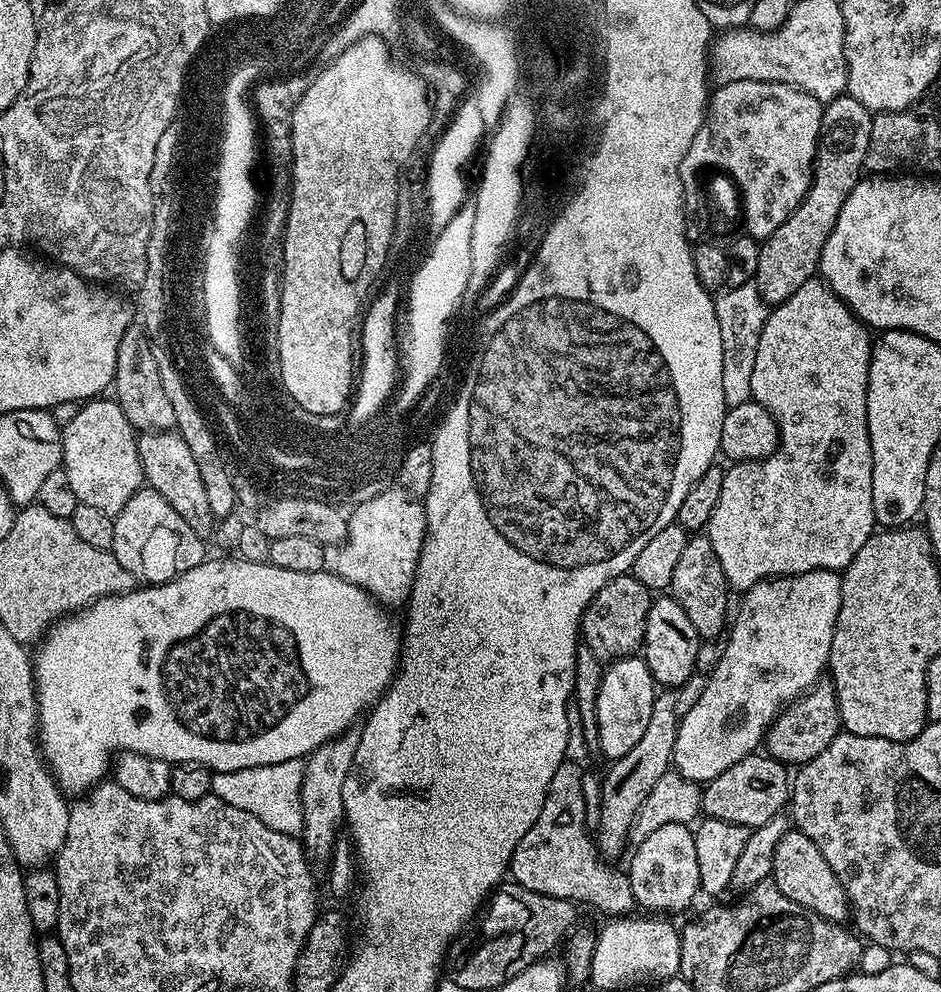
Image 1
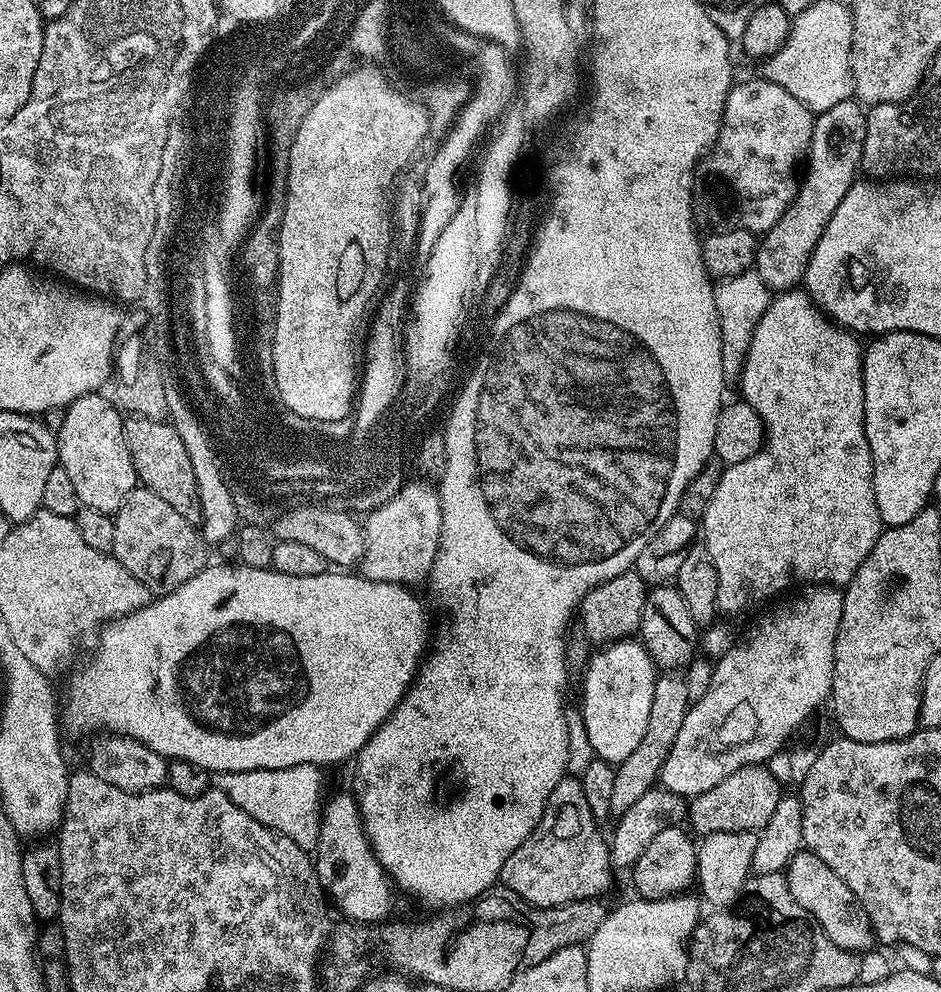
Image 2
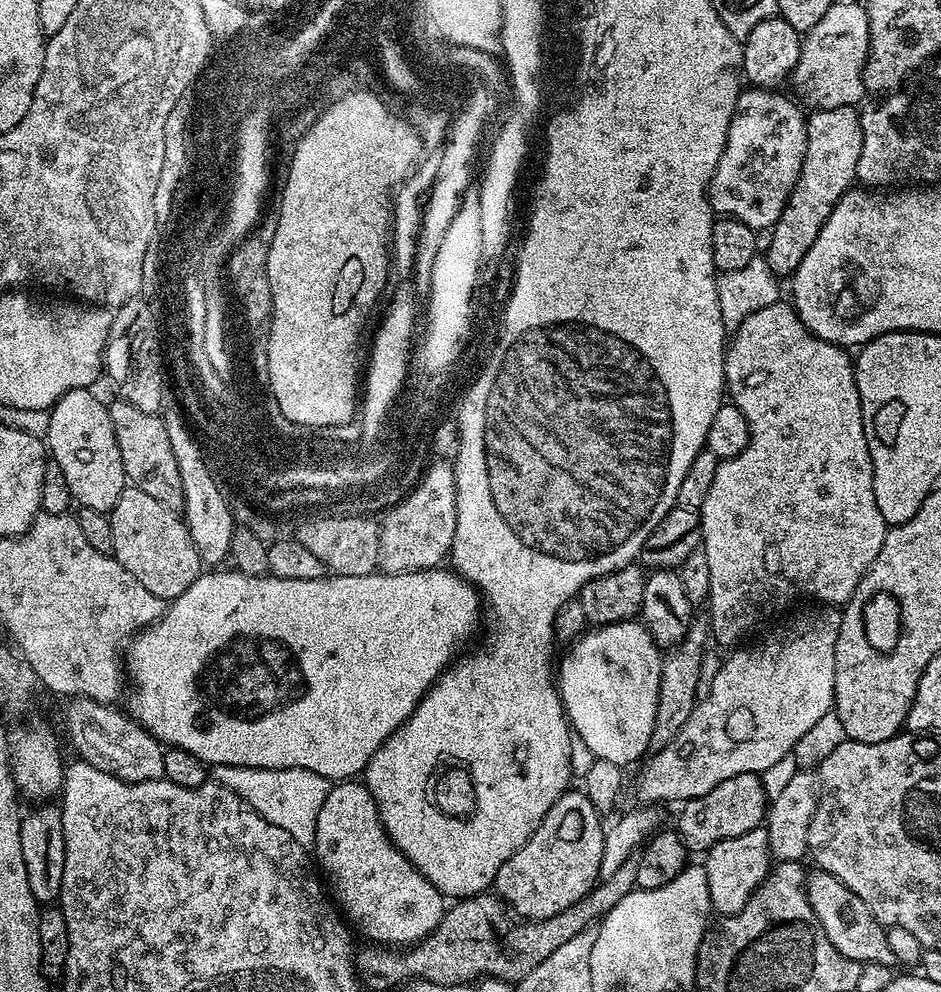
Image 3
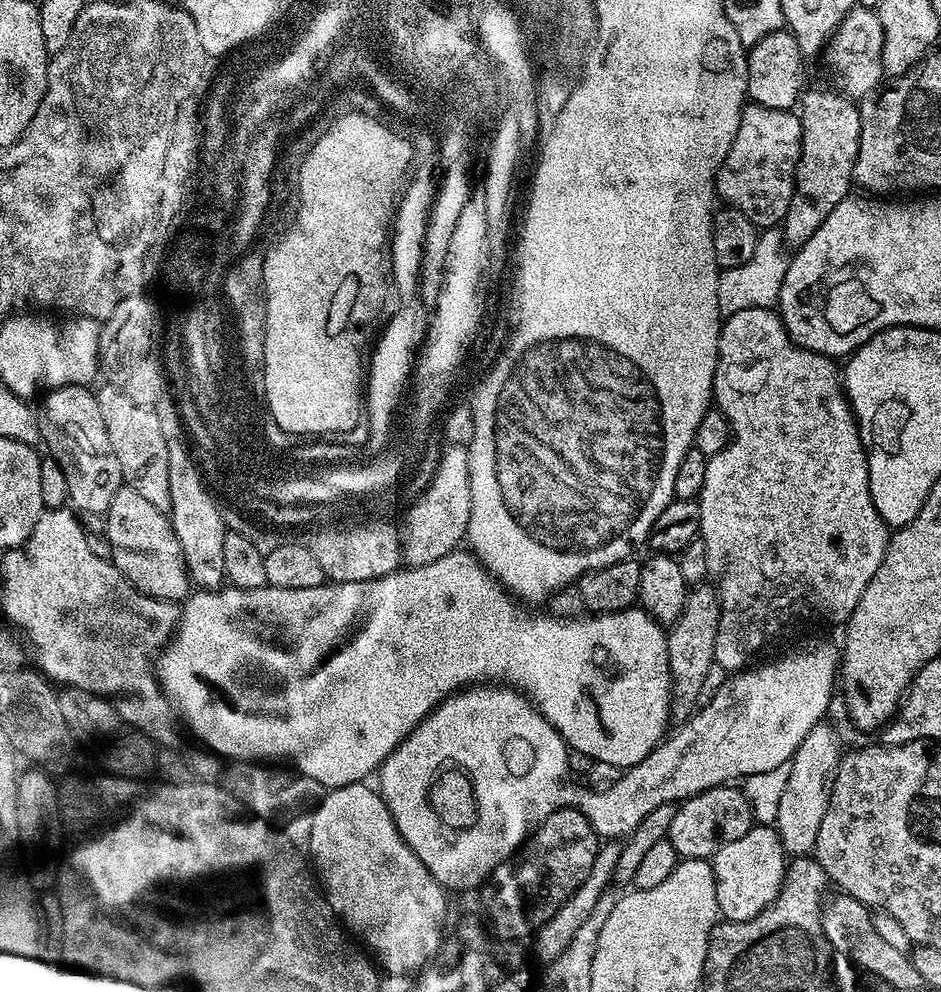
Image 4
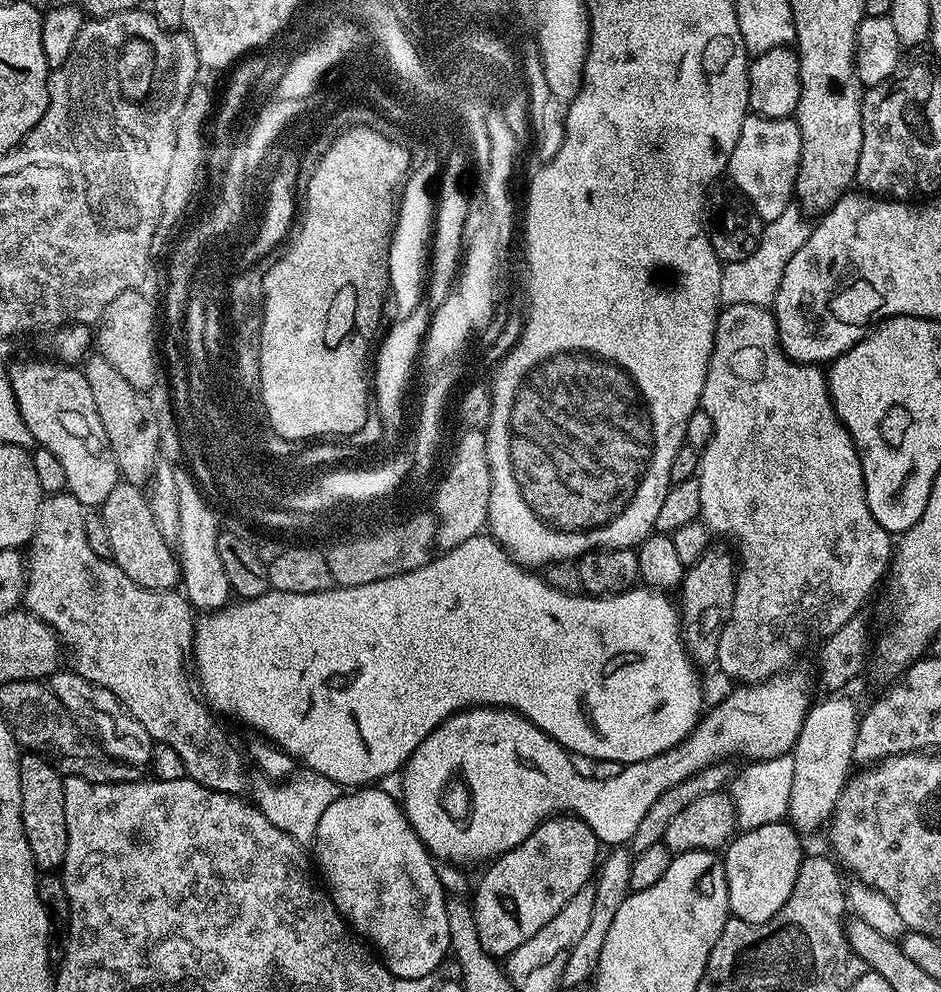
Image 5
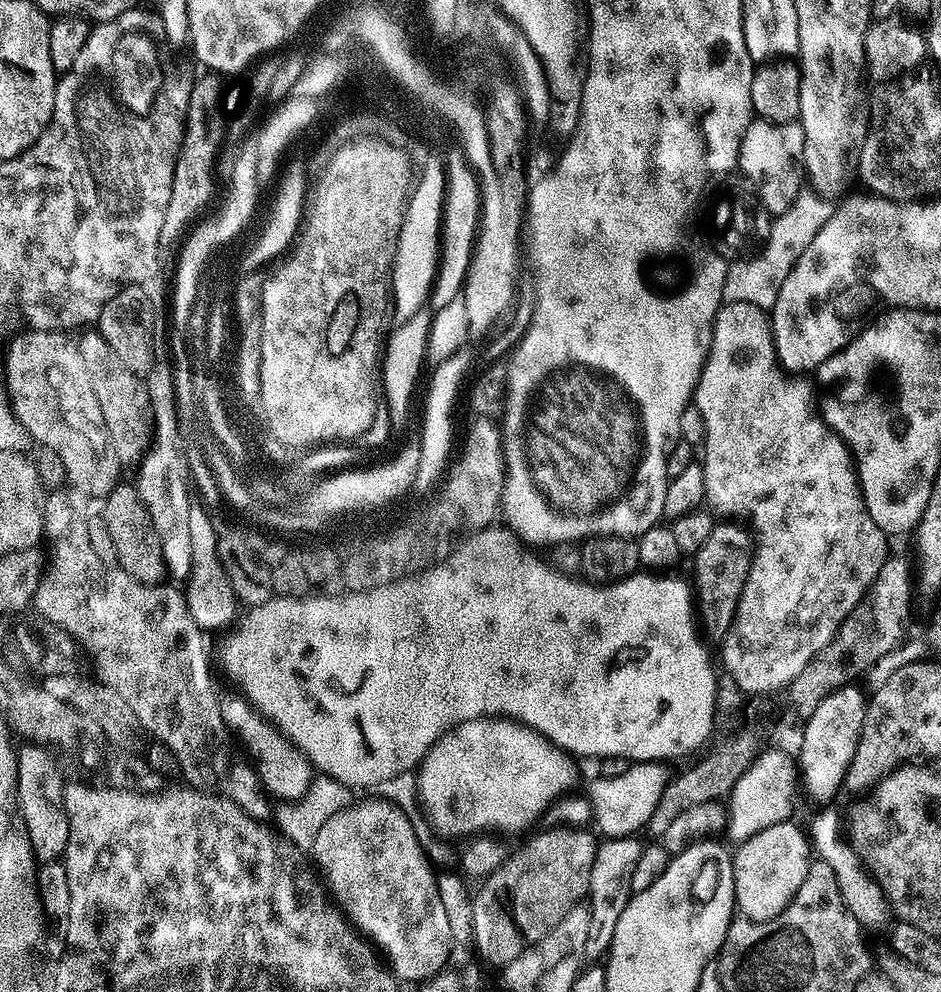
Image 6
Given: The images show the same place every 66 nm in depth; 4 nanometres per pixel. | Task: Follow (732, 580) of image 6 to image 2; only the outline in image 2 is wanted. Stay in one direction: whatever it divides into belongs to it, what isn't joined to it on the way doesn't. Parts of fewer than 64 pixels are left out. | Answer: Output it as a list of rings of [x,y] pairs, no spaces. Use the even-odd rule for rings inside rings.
[[[664,670],[657,675],[654,702],[650,702],[650,718],[646,722],[646,734],[642,734],[642,742],[638,742],[634,754],[615,765],[614,787],[610,793],[610,810],[613,814],[630,810],[630,806],[634,806],[634,802],[638,802],[642,794],[657,787],[660,767],[666,762],[666,754],[670,754],[670,746],[674,746],[674,738],[678,738],[678,730],[688,713],[690,701],[686,688],[687,679],[679,671]]]

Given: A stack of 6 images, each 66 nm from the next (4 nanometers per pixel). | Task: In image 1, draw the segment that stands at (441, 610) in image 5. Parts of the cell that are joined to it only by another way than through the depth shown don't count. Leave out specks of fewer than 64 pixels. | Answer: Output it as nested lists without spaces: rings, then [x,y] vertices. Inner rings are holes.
[[[208,558],[204,563],[194,566],[194,570],[186,570],[186,574],[175,576],[165,584],[137,586],[131,592],[123,592],[121,596],[104,596],[79,612],[56,621],[35,649],[36,719],[40,751],[44,753],[57,784],[69,793],[76,792],[72,794],[83,793],[92,785],[101,783],[109,771],[114,754],[121,752],[146,754],[150,758],[167,760],[171,765],[183,760],[202,762],[213,772],[304,760],[318,746],[349,731],[355,725],[352,723],[356,719],[359,721],[384,695],[396,675],[400,663],[402,628],[399,623],[388,620],[383,611],[387,612],[376,597],[354,586],[349,580],[343,580],[335,571],[282,570],[273,564],[259,564],[239,558]],[[635,655],[617,658],[605,667],[602,686],[598,690],[596,713],[598,714],[599,751],[608,755],[609,761],[622,758],[626,750],[631,750],[634,742],[642,738],[646,722],[650,722],[650,710],[658,694],[657,685],[643,659]]]

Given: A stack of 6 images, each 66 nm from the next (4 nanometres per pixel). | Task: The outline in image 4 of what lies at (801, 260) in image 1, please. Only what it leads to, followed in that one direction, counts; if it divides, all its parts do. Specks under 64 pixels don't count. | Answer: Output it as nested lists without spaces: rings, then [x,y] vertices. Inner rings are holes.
[[[831,87],[810,88],[798,101],[802,126],[800,161],[796,167],[796,185],[790,198],[790,210],[784,215],[782,225],[785,243],[790,246],[799,246],[814,238],[814,230],[830,218],[830,210],[834,210],[838,202],[848,199],[854,188],[854,166],[860,145],[860,109],[857,101]]]

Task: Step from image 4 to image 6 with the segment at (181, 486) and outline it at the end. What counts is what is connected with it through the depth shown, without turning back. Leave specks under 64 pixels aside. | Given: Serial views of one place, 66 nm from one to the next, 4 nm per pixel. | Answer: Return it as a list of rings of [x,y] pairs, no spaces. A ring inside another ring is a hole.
[[[194,506],[190,510],[190,558],[192,565],[186,581],[188,590],[185,589],[183,595],[185,602],[188,603],[190,618],[194,618],[194,622],[198,625],[200,631],[205,634],[216,632],[219,628],[229,627],[228,629],[231,629],[237,619],[238,601],[234,590],[230,590],[223,564],[218,558],[217,539],[217,525],[212,525],[211,518],[200,509],[200,506]],[[232,619],[234,619],[233,624]]]

